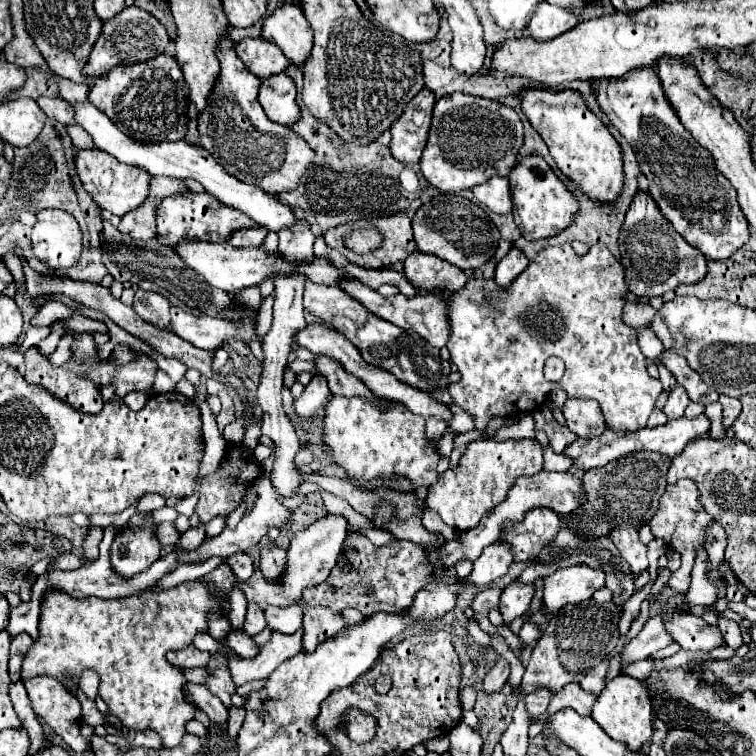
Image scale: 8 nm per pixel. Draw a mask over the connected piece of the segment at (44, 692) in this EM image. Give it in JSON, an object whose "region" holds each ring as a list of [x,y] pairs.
{"region":[[[33,676],[25,682],[27,694],[31,698],[31,706],[35,710],[35,714],[45,720],[61,738],[63,742],[73,750],[73,752],[87,752],[89,750],[89,742],[87,738],[81,736],[79,728],[81,728],[81,704],[75,698],[75,694],[71,694],[63,682],[57,682],[59,678],[55,676]]]}

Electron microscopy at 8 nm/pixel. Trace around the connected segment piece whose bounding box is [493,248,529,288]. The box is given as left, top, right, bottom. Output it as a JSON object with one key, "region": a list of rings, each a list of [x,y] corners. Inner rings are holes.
{"region":[[[511,248],[511,252],[495,268],[495,284],[501,288],[509,288],[513,280],[527,268],[527,264],[529,260],[525,258],[525,254],[517,248]]]}

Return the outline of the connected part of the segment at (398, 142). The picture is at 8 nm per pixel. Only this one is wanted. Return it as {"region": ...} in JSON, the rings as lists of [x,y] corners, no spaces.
{"region":[[[423,88],[413,102],[405,108],[405,114],[389,128],[391,130],[391,154],[395,160],[415,166],[421,160],[421,152],[427,144],[427,134],[431,126],[435,106],[435,94],[429,88]]]}

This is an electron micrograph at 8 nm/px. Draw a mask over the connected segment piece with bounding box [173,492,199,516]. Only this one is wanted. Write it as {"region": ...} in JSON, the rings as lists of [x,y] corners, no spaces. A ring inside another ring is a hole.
{"region":[[[197,492],[193,494],[193,496],[189,496],[189,498],[183,498],[183,500],[179,500],[177,502],[177,506],[173,506],[175,510],[177,510],[177,514],[185,514],[185,516],[191,516],[193,512],[195,512],[195,504],[197,504]]]}

